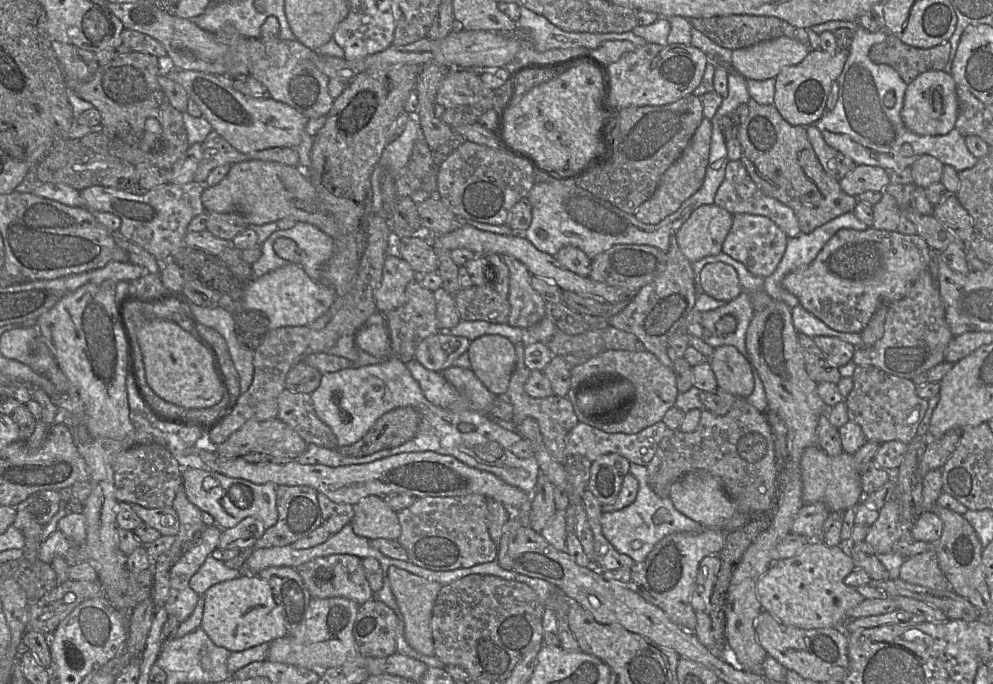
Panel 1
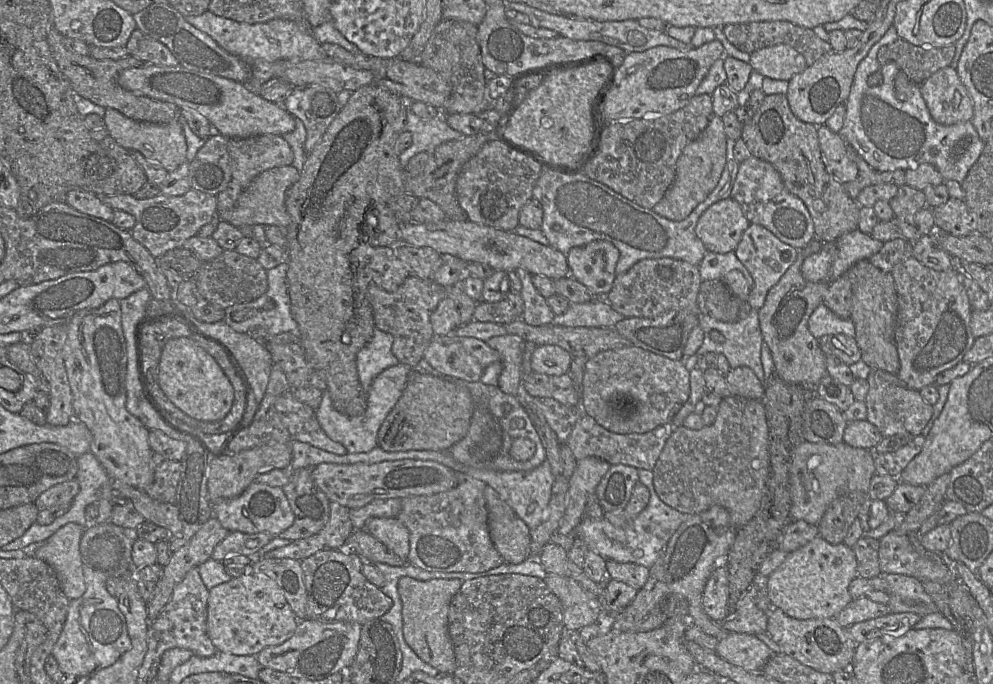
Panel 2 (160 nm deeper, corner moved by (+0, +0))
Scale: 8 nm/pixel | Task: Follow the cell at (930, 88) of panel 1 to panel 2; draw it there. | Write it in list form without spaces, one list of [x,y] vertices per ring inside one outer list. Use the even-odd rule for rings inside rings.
[[[948,66],[919,84],[932,118],[943,125],[971,121],[973,104],[956,69]]]

